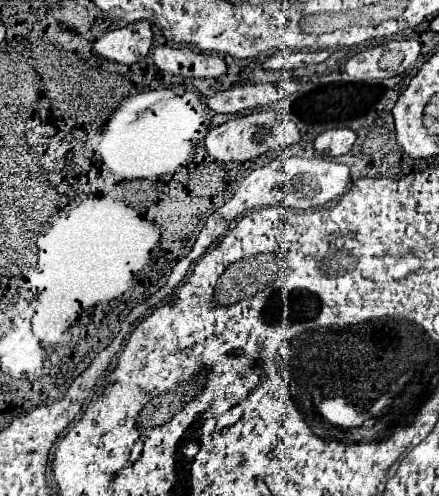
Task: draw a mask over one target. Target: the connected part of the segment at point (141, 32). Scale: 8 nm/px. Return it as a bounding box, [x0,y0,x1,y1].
[93,21,153,65]

